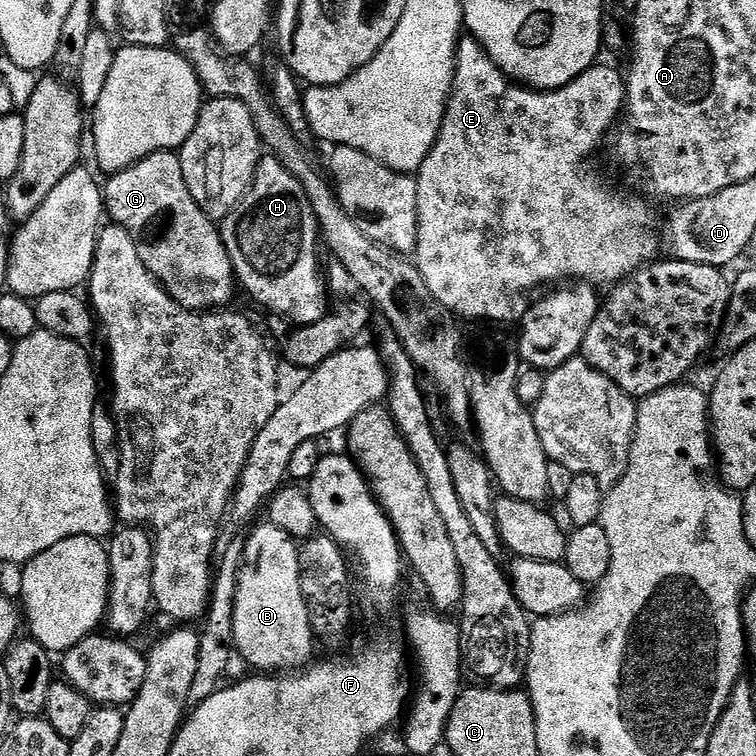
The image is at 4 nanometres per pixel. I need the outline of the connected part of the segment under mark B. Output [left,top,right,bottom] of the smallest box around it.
[233,522,314,674]

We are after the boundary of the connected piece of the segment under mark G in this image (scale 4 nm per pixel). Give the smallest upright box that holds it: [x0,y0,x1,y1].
[103,151,238,310]

